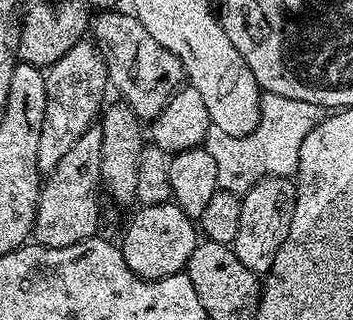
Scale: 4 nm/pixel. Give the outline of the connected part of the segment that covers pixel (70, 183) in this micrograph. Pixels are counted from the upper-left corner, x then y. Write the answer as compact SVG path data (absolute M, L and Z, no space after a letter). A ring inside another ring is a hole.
M94 125L89 127L83 137L79 137L79 141L75 141L75 145L71 145L71 150L65 154L64 157L59 161L59 165L55 165L53 171L48 172L44 176L41 185L41 196L37 202L37 216L33 222L33 234L32 238L36 240L40 246L50 247L51 249L63 249L67 245L75 245L79 241L84 239L92 239L98 234L97 231L97 191L99 195L99 188L102 186L101 182L101 154L103 153L103 133L101 132L100 126Z

